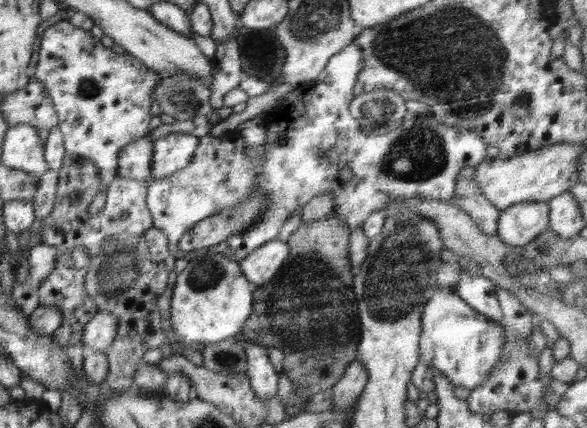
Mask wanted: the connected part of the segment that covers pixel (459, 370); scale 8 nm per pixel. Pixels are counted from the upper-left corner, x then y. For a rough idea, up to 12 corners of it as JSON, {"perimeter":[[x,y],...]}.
{"perimeter":[[455,292],[422,311],[420,360],[474,389],[501,356],[500,324]]}

